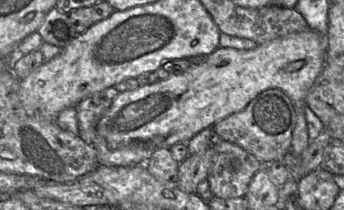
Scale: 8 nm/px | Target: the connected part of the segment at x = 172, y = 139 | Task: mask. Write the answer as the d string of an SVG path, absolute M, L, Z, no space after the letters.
M311 29L258 44L250 50L218 47L202 63L181 74L119 92L99 120L97 131L111 149L144 144L155 151L179 142L188 144L203 129L212 128L225 117L242 111L261 92L280 89L295 107L296 124L290 151L300 155L310 141L304 112L305 98L323 69L326 51L327 36Z

